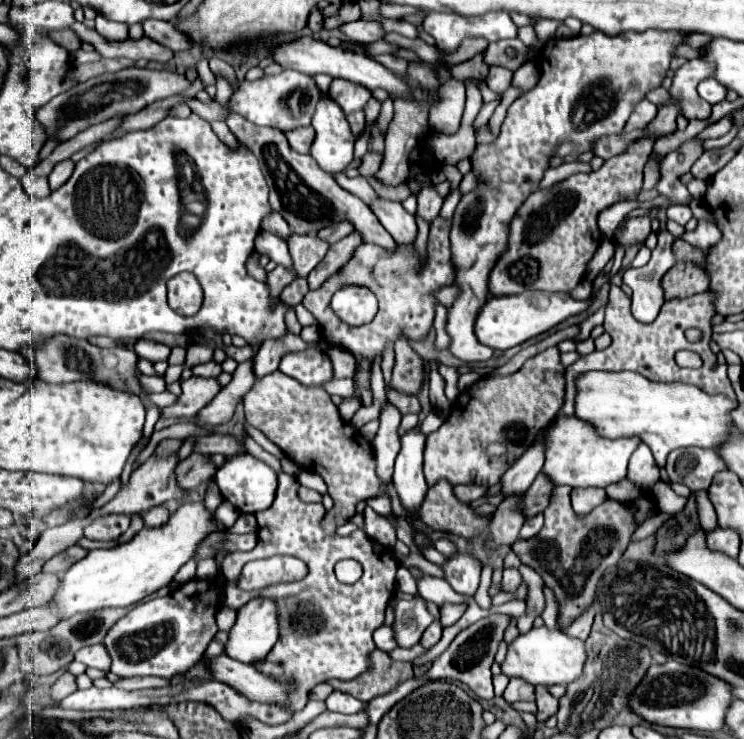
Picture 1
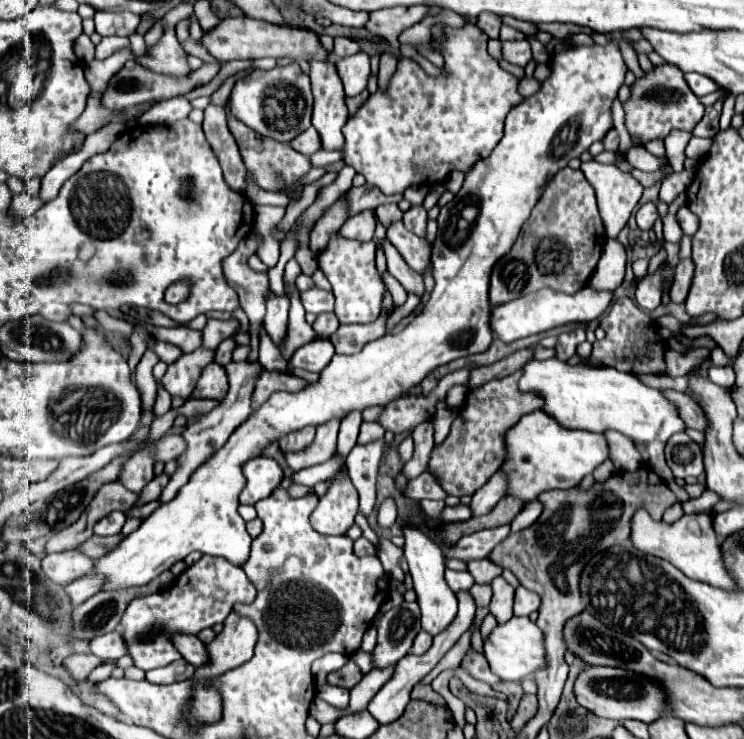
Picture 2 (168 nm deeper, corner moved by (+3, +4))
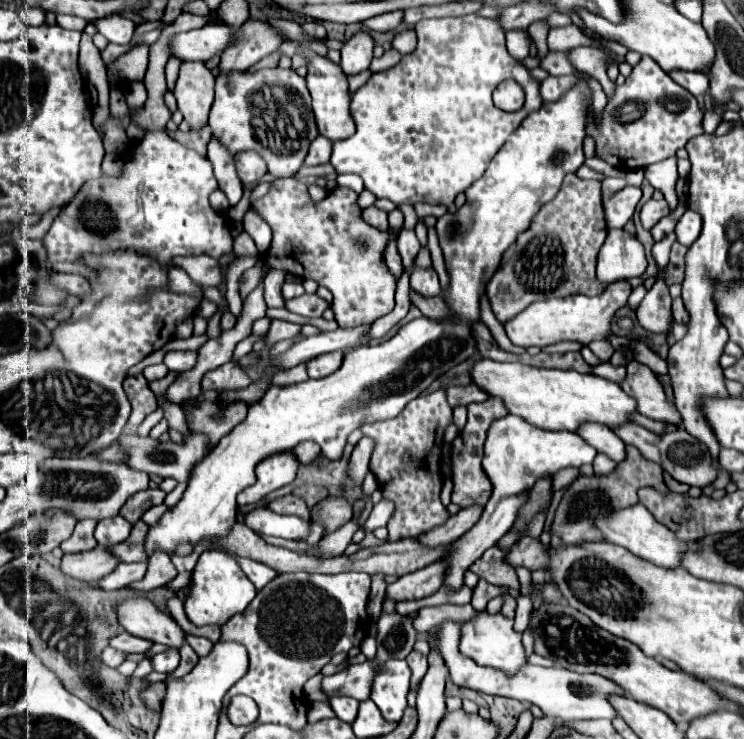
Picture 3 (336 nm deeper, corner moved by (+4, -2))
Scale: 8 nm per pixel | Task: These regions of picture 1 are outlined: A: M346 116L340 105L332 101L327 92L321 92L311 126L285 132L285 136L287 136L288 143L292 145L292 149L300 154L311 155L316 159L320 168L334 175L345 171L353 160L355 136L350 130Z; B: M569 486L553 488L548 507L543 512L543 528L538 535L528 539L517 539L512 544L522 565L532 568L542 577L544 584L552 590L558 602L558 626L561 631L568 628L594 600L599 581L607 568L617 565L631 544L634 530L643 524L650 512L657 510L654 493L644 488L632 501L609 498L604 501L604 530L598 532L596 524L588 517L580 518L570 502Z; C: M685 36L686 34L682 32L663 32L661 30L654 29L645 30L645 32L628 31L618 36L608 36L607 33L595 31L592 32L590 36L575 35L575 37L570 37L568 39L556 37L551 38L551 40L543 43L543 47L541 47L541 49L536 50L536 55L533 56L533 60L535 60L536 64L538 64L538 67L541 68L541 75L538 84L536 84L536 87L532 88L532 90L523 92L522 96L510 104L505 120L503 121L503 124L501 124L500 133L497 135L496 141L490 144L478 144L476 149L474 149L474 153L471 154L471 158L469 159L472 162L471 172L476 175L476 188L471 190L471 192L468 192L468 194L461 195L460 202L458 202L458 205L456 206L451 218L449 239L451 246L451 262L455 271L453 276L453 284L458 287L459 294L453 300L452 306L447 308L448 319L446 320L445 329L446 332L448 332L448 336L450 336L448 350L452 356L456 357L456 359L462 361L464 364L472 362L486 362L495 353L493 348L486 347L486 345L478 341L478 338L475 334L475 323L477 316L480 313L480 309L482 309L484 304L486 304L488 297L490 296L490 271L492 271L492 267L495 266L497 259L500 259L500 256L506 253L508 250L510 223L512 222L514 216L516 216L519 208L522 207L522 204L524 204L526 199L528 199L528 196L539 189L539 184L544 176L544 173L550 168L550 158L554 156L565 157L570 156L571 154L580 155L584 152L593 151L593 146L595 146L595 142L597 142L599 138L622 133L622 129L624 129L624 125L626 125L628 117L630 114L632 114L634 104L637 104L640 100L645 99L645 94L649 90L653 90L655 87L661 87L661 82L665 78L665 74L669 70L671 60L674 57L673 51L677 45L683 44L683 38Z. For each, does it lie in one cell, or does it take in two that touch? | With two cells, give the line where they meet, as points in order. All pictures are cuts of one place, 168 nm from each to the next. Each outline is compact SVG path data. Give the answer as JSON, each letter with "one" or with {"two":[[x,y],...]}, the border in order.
{"A":{"two":[[311,125],[314,131],[314,138],[308,152],[309,154]]},"B":"one","C":"one"}

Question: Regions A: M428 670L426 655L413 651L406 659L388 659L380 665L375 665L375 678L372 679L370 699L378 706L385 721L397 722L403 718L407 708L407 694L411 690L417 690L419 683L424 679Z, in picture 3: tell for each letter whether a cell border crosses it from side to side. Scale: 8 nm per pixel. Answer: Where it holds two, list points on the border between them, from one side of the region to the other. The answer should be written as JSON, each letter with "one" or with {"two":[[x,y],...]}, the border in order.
{"A":{"two":[[405,659],[410,671],[409,690]]}}

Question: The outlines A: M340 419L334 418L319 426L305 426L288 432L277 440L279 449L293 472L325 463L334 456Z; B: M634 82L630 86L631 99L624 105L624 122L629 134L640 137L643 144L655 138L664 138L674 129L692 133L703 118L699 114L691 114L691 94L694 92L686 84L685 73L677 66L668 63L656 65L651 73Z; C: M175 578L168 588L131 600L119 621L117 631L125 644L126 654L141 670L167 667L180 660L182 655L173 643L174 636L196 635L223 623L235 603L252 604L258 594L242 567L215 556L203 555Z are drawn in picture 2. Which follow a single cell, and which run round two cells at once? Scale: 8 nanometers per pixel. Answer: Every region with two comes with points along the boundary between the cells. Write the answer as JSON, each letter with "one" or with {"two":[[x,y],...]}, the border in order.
{"A":{"two":[[316,427],[315,435],[307,447],[284,453]]},"B":"one","C":"one"}

